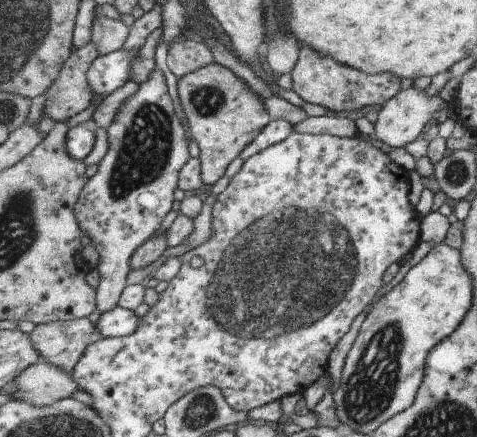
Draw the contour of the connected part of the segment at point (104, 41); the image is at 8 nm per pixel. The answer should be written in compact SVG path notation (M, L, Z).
M96 16L92 33L92 42L102 56L121 51L130 38L130 27L119 19Z

